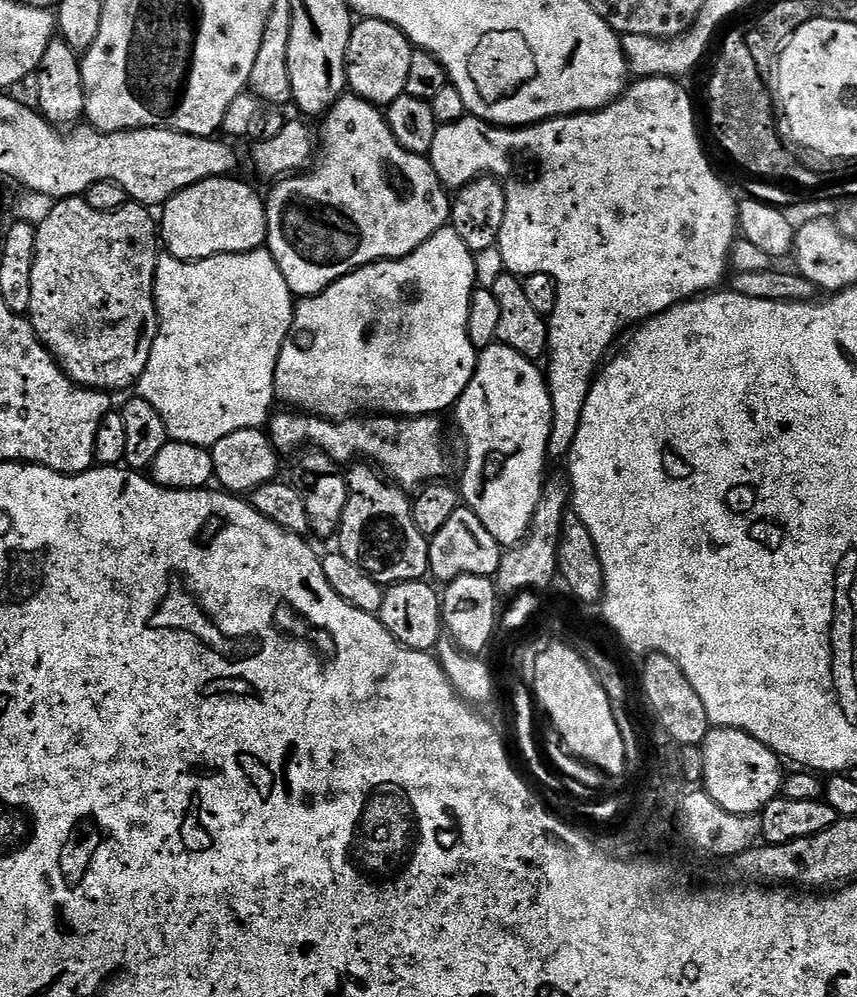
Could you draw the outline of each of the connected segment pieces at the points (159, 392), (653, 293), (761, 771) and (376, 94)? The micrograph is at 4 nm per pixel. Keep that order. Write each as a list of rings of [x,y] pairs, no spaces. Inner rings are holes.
[[[257,250],[244,252],[241,256],[226,256],[215,260],[175,260],[173,256],[161,255],[156,267],[156,337],[154,346],[150,350],[150,362],[146,370],[140,375],[138,385],[139,399],[150,402],[154,410],[158,410],[158,418],[168,431],[169,441],[177,444],[189,444],[198,448],[211,450],[216,444],[220,444],[230,434],[254,429],[263,429],[269,423],[273,415],[272,400],[277,399],[276,394],[276,367],[282,346],[288,337],[288,331],[292,329],[292,317],[294,315],[294,297],[290,286],[286,286],[286,278],[282,278],[282,270],[274,262],[271,252]]]
[[[655,76],[649,80],[640,78],[635,81],[625,91],[624,95],[616,100],[614,103],[609,104],[607,108],[601,108],[599,112],[582,112],[575,116],[555,116],[553,120],[543,120],[541,124],[534,124],[531,126],[525,126],[523,128],[506,128],[503,126],[493,126],[487,124],[485,120],[477,120],[475,116],[468,114],[463,120],[456,124],[444,124],[437,127],[436,133],[434,134],[434,146],[430,153],[430,159],[434,166],[434,174],[438,174],[440,183],[444,185],[445,189],[448,190],[459,190],[467,187],[468,184],[472,183],[474,179],[474,173],[472,173],[472,164],[484,164],[485,173],[491,174],[493,177],[499,179],[500,183],[504,185],[504,193],[506,194],[506,218],[504,219],[504,225],[500,231],[500,238],[498,241],[498,249],[501,254],[502,262],[504,263],[505,269],[511,275],[518,276],[521,278],[527,278],[536,274],[546,274],[550,278],[554,278],[554,282],[558,286],[558,302],[554,306],[554,314],[547,317],[546,323],[548,325],[548,350],[546,353],[546,361],[548,360],[548,368],[546,367],[546,379],[548,381],[548,393],[552,395],[552,425],[550,426],[550,442],[548,443],[548,455],[553,461],[563,461],[567,457],[568,453],[572,450],[572,443],[574,438],[578,434],[580,429],[580,423],[582,422],[582,410],[586,406],[586,398],[588,392],[591,390],[594,383],[594,377],[597,375],[598,369],[605,363],[606,357],[609,355],[608,347],[616,340],[616,335],[619,334],[623,328],[628,328],[631,324],[639,325],[641,322],[647,322],[652,319],[653,316],[658,316],[662,312],[668,311],[669,308],[675,308],[677,304],[685,303],[693,298],[699,297],[701,294],[711,293],[713,290],[719,289],[720,284],[730,272],[730,261],[732,258],[732,246],[738,239],[738,225],[737,225],[737,205],[738,200],[732,197],[732,192],[723,184],[722,181],[716,177],[716,172],[712,169],[712,164],[708,161],[708,156],[704,153],[704,148],[700,145],[700,136],[696,133],[696,112],[692,109],[692,100],[688,97],[688,92],[683,88],[681,81],[676,78],[669,78],[667,76]]]
[[[713,727],[709,731],[708,737],[704,739],[702,751],[704,754],[703,791],[707,792],[710,798],[714,798],[714,802],[718,802],[718,806],[722,806],[722,810],[730,810],[730,814],[754,816],[763,812],[770,801],[781,795],[785,777],[785,773],[780,772],[781,757],[771,752],[762,742],[750,738],[750,734],[733,728]]]
[[[361,19],[353,27],[350,42],[346,46],[346,66],[344,69],[348,75],[347,87],[350,89],[351,95],[359,96],[367,104],[377,106],[393,104],[399,96],[406,93],[406,77],[410,74],[410,58],[413,51],[414,45],[406,38],[406,34],[402,34],[402,30],[398,30],[392,24],[381,20]]]

